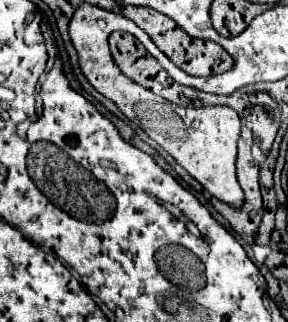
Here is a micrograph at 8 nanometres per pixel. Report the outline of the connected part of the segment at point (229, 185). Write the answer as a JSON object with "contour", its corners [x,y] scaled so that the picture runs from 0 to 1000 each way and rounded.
{"contour":[[[243,90],[243,115],[250,115],[250,134],[271,158],[271,177],[278,177],[278,208],[285,208],[285,227],[306,239],[306,252],[375,307],[389,307],[417,345],[465,382],[479,382],[556,457],[569,457],[715,593],[729,593],[750,618],[792,630],[799,643],[819,643],[819,649],[840,649],[840,630],[847,630],[847,593],[840,581],[826,575],[826,556],[819,556],[819,438],[833,425],[833,357],[806,339],[806,332],[785,332],[785,326],[743,326],[743,332],[611,332],[604,320],[583,320],[576,307],[535,295],[528,283],[486,270],[479,258],[465,258],[458,245],[444,245],[438,233],[424,233],[424,220],[410,214],[403,189],[389,183],[382,171],[382,152],[375,152],[375,115],[368,109],[319,109],[313,96],[292,96],[292,90]]]}

